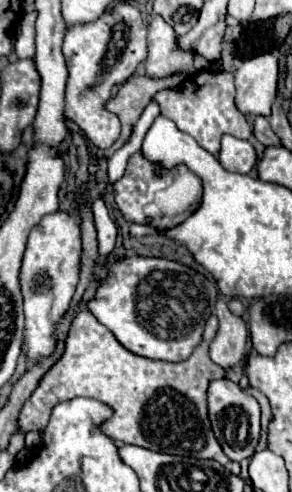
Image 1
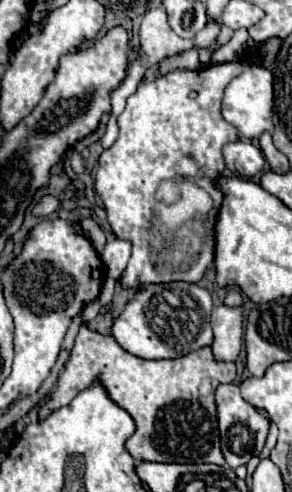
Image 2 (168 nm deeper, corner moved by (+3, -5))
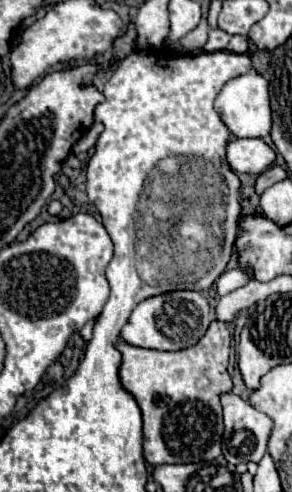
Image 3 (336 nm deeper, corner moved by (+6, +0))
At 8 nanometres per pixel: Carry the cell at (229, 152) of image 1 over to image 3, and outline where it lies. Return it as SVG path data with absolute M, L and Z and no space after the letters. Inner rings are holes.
M234 139L226 145L226 159L232 171L258 175L276 161L276 155L262 139Z

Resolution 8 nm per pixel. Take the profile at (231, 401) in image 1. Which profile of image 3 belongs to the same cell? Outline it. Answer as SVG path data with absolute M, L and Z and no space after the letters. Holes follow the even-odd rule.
M224 393L220 395L222 407L224 407L224 435L222 435L222 453L228 463L238 465L238 463L248 463L248 461L260 461L262 455L266 453L268 437L272 431L272 419L254 409L250 403L246 403L242 397L234 393Z

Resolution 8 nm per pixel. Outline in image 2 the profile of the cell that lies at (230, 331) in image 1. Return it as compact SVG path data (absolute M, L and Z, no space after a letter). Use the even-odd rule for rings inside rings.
M217 306L211 312L213 328L213 354L217 360L233 362L241 350L243 340L243 308L241 306Z

